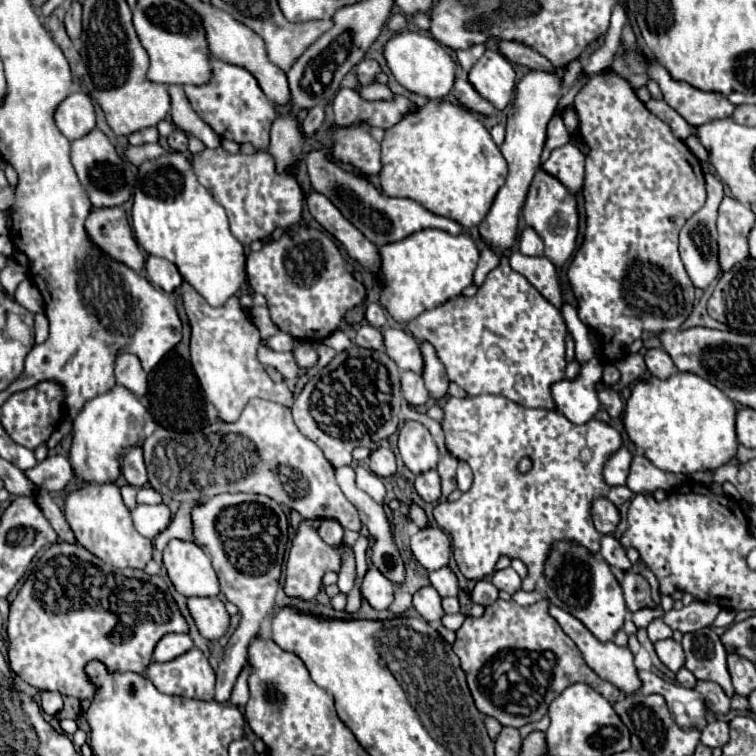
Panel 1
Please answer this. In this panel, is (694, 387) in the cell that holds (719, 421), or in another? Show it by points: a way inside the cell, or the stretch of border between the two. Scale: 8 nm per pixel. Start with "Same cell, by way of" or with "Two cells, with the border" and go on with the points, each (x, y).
Same cell, by way of (709, 406)

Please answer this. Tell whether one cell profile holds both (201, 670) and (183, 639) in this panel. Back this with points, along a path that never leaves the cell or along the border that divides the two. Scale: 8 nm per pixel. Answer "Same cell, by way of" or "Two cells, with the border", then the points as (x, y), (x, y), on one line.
Two cells, with the border (152, 661), (160, 663), (170, 662), (194, 647)

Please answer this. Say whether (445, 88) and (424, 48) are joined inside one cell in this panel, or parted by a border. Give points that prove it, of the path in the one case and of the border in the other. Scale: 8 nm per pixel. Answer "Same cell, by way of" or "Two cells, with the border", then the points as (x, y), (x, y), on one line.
Same cell, by way of (432, 71)

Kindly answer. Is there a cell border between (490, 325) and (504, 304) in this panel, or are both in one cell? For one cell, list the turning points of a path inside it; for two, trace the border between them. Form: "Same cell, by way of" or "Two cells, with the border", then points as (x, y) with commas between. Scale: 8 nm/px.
Same cell, by way of (496, 323)

